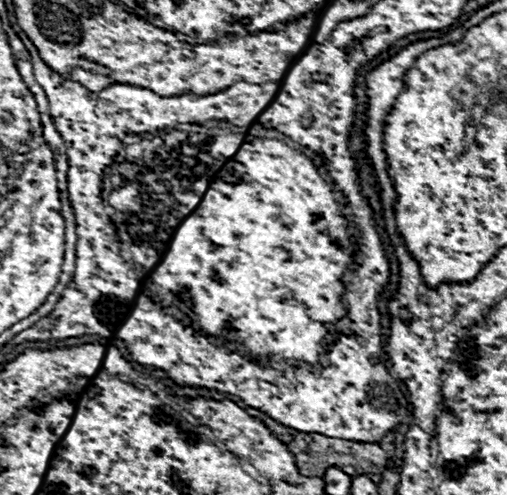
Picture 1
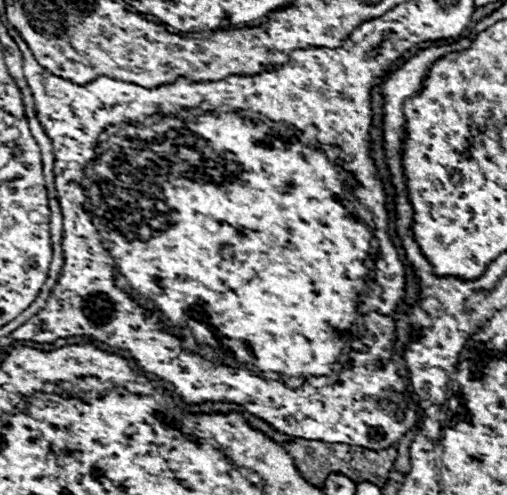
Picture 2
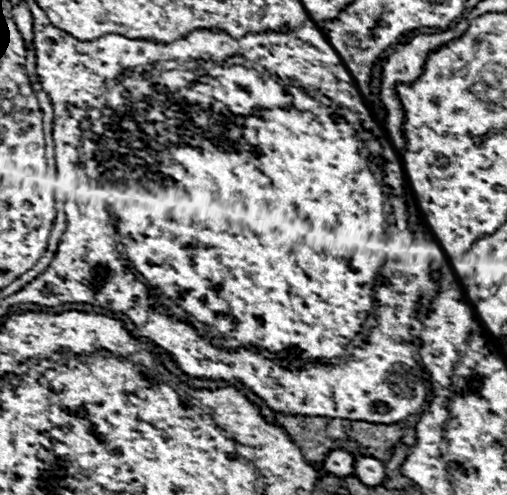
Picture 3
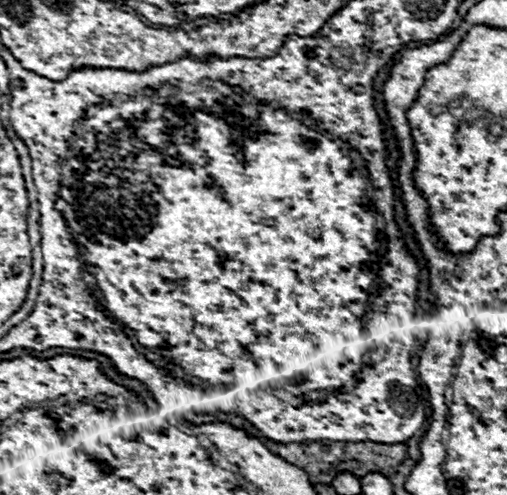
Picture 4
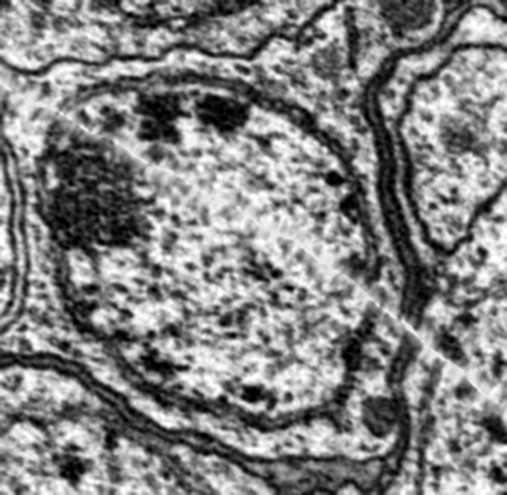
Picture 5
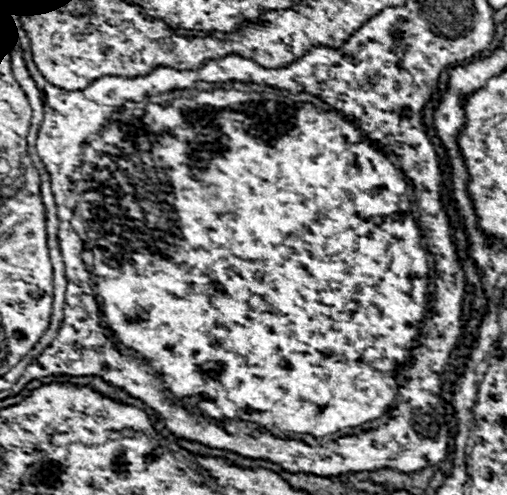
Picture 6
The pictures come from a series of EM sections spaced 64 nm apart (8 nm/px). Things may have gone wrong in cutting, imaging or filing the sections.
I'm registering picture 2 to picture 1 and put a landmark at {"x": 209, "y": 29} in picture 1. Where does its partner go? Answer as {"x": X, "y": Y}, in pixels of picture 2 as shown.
{"x": 201, "y": 25}

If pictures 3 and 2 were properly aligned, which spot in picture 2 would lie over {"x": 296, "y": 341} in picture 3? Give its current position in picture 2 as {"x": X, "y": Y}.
{"x": 291, "y": 371}

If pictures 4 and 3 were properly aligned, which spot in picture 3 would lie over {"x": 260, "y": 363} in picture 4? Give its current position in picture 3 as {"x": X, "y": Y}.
{"x": 272, "y": 335}

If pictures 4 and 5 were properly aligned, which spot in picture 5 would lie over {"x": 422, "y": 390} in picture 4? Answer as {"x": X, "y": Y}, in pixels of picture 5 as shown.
{"x": 398, "y": 404}

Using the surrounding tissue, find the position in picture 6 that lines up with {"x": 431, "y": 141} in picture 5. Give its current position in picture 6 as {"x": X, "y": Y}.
{"x": 481, "y": 150}

